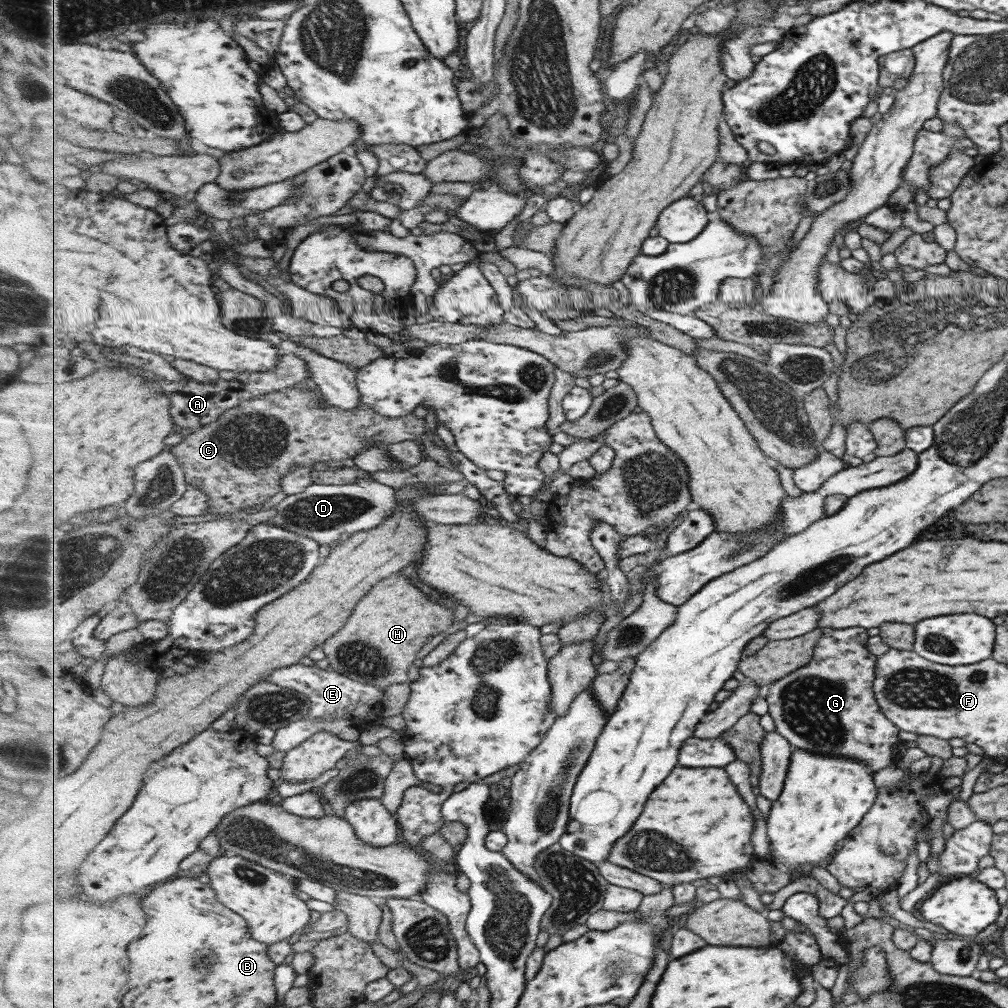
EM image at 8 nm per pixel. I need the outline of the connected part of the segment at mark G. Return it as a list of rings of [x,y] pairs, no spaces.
[[[863,627],[826,629],[813,650],[811,662],[772,683],[766,699],[770,704],[770,715],[777,725],[776,731],[795,748],[861,761],[873,774],[900,760],[899,755],[891,752],[891,745],[900,742],[897,739],[900,730],[878,711],[873,691],[876,656],[866,649],[867,639]]]

